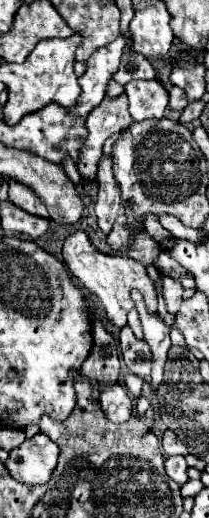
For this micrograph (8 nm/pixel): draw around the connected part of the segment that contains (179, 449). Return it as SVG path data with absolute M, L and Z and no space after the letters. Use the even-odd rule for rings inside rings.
M166 431L162 437L162 449L166 451L166 455L186 455L188 449L186 445L178 439L178 435L174 431Z

